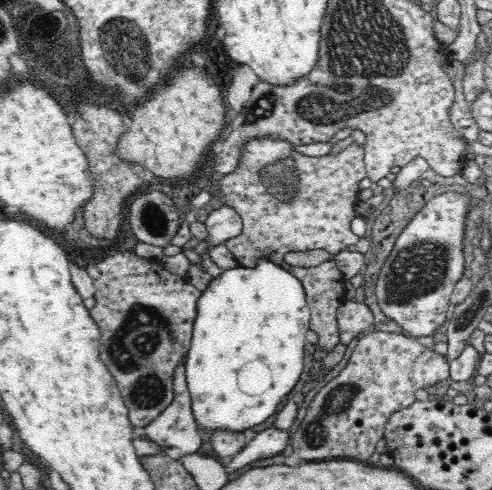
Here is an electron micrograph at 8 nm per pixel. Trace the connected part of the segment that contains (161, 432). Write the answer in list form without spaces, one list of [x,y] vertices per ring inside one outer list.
[[[180,361],[173,372],[173,402],[170,403],[150,424],[143,427],[134,427],[133,432],[146,436],[150,441],[161,446],[176,446],[180,450],[180,455],[192,454],[202,446],[202,435],[200,428],[194,417],[194,409],[192,409],[192,398],[187,385],[185,375],[184,361]]]

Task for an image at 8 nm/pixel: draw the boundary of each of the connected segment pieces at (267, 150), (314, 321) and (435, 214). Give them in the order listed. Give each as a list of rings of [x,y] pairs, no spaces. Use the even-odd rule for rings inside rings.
[[[273,136],[250,138],[242,146],[236,170],[215,179],[215,195],[218,195],[222,204],[233,208],[243,222],[240,234],[224,242],[234,259],[242,266],[253,267],[258,256],[266,256],[274,263],[286,264],[286,252],[321,249],[336,257],[340,252],[347,250],[348,246],[358,243],[359,236],[350,231],[349,224],[355,216],[357,192],[360,191],[358,184],[366,178],[365,147],[353,141],[340,152],[325,156],[307,156],[298,152],[296,147],[288,140]]]
[[[336,259],[326,260],[322,266],[316,266],[316,268],[294,268],[294,266],[282,266],[282,268],[288,269],[292,274],[296,275],[304,285],[307,305],[311,312],[309,322],[311,342],[315,346],[316,352],[321,353],[331,350],[339,343],[337,308],[345,300],[343,285],[345,280],[337,268]]]
[[[458,190],[440,191],[420,210],[396,238],[390,257],[385,259],[375,285],[376,302],[382,312],[414,338],[443,331],[453,288],[464,274],[462,230],[468,198]]]

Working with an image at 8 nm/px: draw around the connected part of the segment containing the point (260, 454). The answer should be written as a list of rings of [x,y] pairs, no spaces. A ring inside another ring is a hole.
[[[274,427],[267,428],[259,433],[244,445],[244,448],[232,458],[232,462],[228,464],[228,470],[236,470],[244,464],[250,464],[252,460],[258,458],[268,458],[272,454],[278,454],[280,450],[284,450],[284,446],[288,442],[288,433],[274,429]]]

